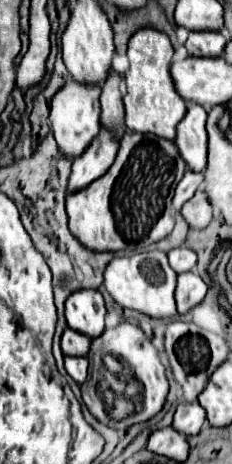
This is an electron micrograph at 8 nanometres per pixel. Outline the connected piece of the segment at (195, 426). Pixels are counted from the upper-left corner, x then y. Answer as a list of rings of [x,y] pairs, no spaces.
[[[180,403],[176,407],[172,427],[190,437],[200,433],[204,421],[206,421],[206,411],[200,407],[200,403]]]

